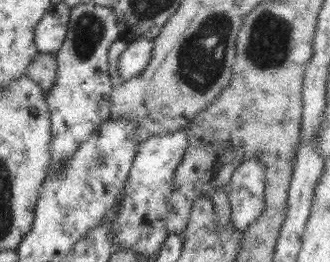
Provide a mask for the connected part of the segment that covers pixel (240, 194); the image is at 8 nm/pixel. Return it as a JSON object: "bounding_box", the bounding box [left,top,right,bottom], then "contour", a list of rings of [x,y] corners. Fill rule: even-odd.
{"bounding_box":[225,158,267,231],"contour":[[[247,158],[236,166],[231,180],[225,186],[230,202],[230,222],[236,230],[244,231],[267,208],[264,192],[267,190],[261,160]]]}

